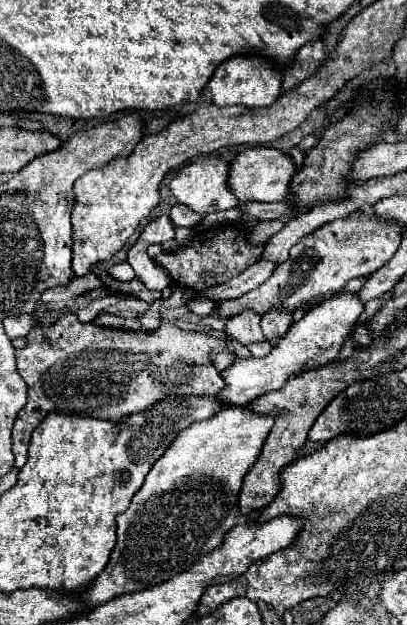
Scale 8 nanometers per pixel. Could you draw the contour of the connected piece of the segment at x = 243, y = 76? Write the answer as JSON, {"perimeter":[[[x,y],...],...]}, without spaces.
{"perimeter":[[[235,56],[225,60],[213,74],[207,84],[207,90],[213,96],[213,104],[217,106],[247,106],[247,108],[265,108],[271,106],[281,94],[281,70],[261,56]]]}

